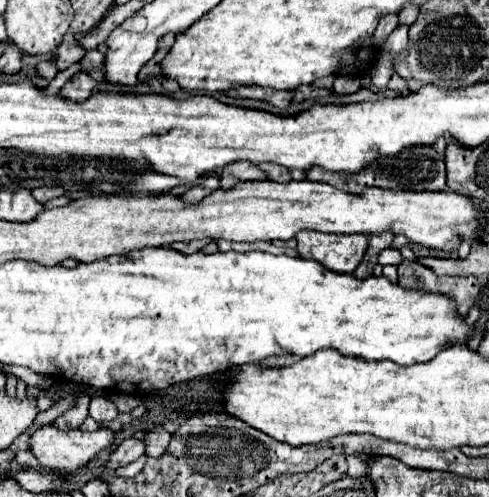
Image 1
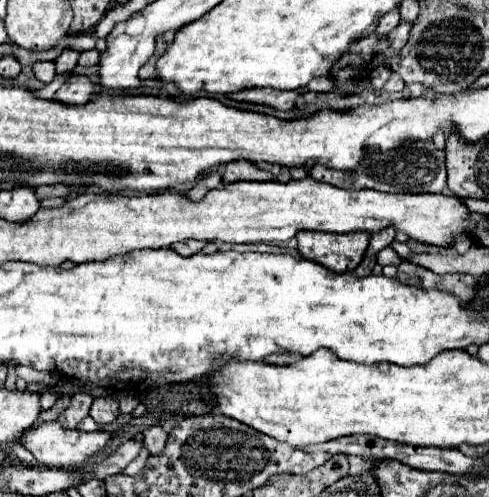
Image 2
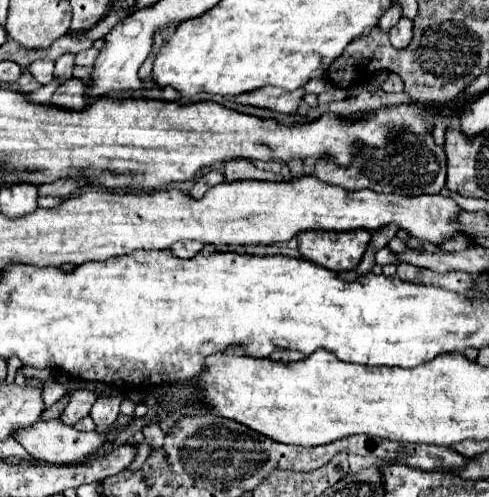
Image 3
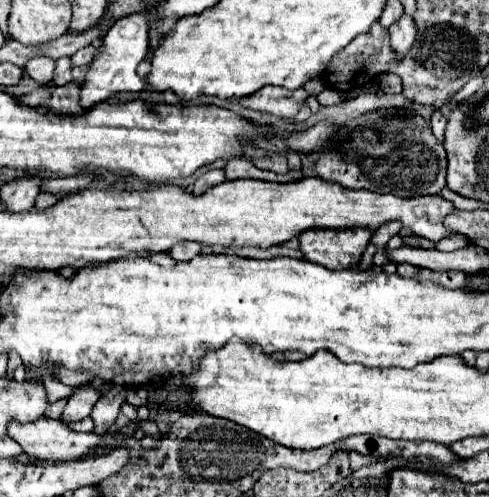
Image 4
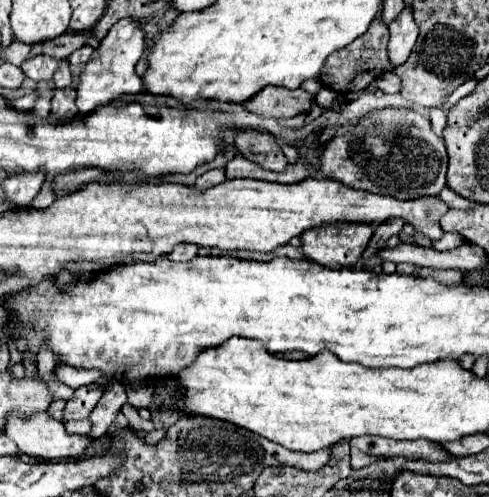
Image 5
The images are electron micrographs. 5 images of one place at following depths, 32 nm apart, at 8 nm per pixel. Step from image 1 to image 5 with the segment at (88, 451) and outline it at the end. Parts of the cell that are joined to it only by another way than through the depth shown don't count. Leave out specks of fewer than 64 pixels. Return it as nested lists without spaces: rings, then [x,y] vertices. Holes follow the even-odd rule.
[[[44,412],[42,414],[34,414],[34,416],[26,418],[26,420],[22,420],[16,414],[10,414],[8,422],[6,422],[6,436],[18,444],[22,454],[38,458],[38,460],[76,458],[82,452],[86,452],[88,446],[92,446],[96,442],[96,438],[92,438],[88,434],[68,434],[66,428],[64,428],[64,422],[54,420],[52,416],[48,416]]]

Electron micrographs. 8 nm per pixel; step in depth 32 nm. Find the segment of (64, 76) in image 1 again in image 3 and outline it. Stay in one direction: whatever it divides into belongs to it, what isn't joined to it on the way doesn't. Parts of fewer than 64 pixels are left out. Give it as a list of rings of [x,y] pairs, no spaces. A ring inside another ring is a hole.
[[[55,78],[49,84],[43,85],[36,91],[28,94],[28,98],[30,98],[30,100],[32,100],[33,102],[49,104],[52,98],[52,95],[60,85],[61,84],[59,83],[58,79]]]

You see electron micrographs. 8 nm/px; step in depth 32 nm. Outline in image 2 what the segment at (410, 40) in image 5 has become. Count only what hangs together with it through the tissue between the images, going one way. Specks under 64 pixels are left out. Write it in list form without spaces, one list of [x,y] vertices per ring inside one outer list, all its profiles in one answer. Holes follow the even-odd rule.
[[[400,22],[400,24],[388,34],[388,44],[390,44],[390,48],[394,48],[394,50],[404,48],[406,42],[408,42],[408,32],[410,32],[410,24]]]

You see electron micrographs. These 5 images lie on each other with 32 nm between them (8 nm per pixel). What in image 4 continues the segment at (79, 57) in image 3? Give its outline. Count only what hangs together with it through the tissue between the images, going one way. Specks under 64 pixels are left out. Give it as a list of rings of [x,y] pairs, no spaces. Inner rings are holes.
[[[88,46],[88,48],[78,50],[78,52],[72,56],[72,62],[74,62],[74,66],[88,66],[88,64],[92,64],[94,56],[96,56],[96,48],[94,48],[94,46]]]

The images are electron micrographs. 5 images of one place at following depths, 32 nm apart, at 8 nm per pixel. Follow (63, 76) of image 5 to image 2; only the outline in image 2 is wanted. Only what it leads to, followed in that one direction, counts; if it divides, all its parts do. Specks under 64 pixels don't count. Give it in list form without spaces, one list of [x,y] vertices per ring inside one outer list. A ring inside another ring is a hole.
[[[64,48],[62,54],[56,58],[56,72],[58,72],[58,74],[62,74],[62,72],[70,72],[70,70],[78,64],[80,54],[82,54],[82,52],[78,52],[78,50]]]

